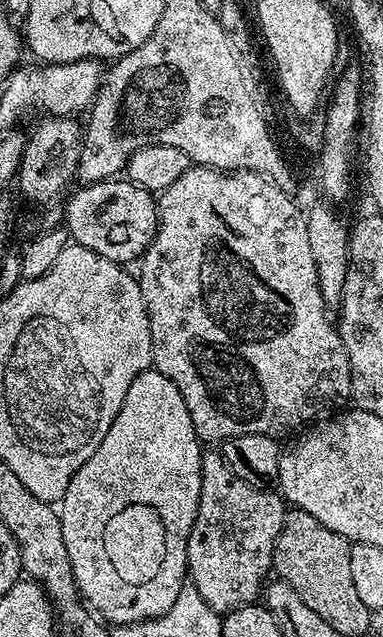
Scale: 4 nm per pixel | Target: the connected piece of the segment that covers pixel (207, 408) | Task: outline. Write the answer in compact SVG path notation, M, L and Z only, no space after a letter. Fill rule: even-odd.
M199 163L187 169L185 175L177 179L177 183L170 185L157 197L159 226L153 243L143 253L141 264L138 266L139 273L137 272L151 332L151 364L158 373L165 375L165 379L175 384L177 391L181 391L181 399L185 399L185 407L189 407L189 419L193 419L193 427L200 442L222 443L241 435L278 438L279 433L287 433L295 428L298 430L314 422L322 409L327 409L338 401L346 402L350 398L349 355L345 351L345 343L338 328L333 321L331 325L330 319L327 318L328 310L323 304L317 283L317 263L313 261L313 250L309 247L307 219L304 210L295 206L294 199L290 197L292 194L279 188L262 173L222 173L219 169L206 169L207 167L206 164Z

